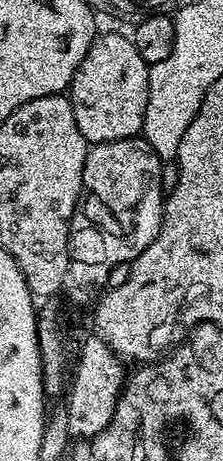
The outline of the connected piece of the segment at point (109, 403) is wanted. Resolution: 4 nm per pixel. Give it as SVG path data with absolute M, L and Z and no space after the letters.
M93 333L81 347L77 355L77 368L71 371L71 386L68 388L69 400L64 400L67 411L67 429L74 440L94 440L111 421L117 408L117 398L127 382L122 360L114 355L112 349L103 342L100 335Z

